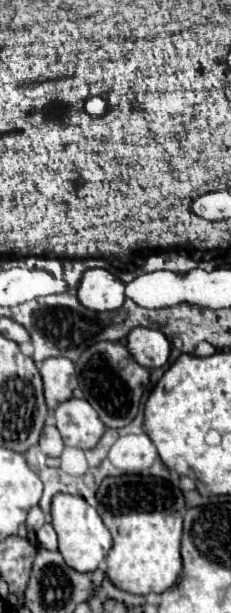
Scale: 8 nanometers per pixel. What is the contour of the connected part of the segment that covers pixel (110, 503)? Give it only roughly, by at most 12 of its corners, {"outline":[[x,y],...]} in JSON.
{"outline":[[159,477],[101,481],[111,583],[169,589],[183,571],[183,493]]}

